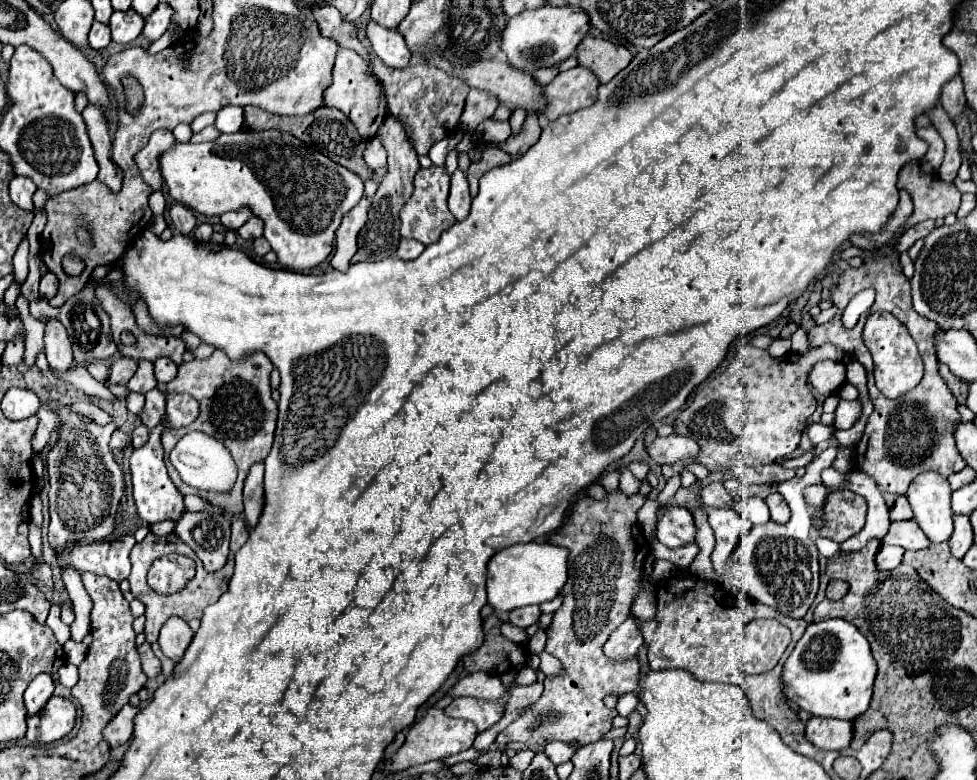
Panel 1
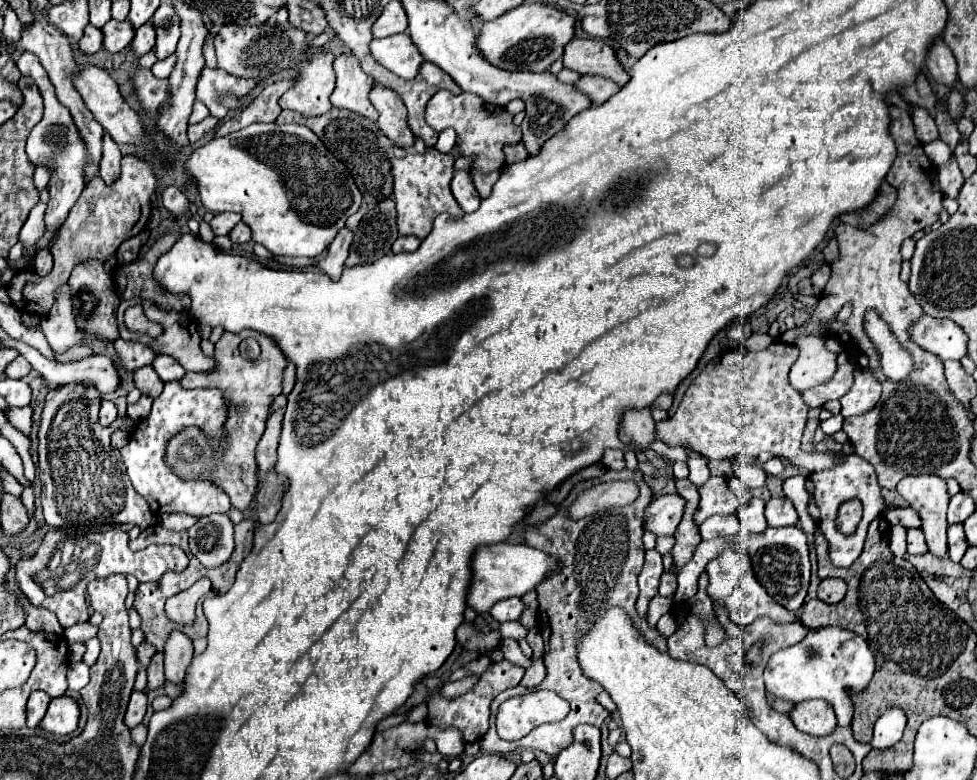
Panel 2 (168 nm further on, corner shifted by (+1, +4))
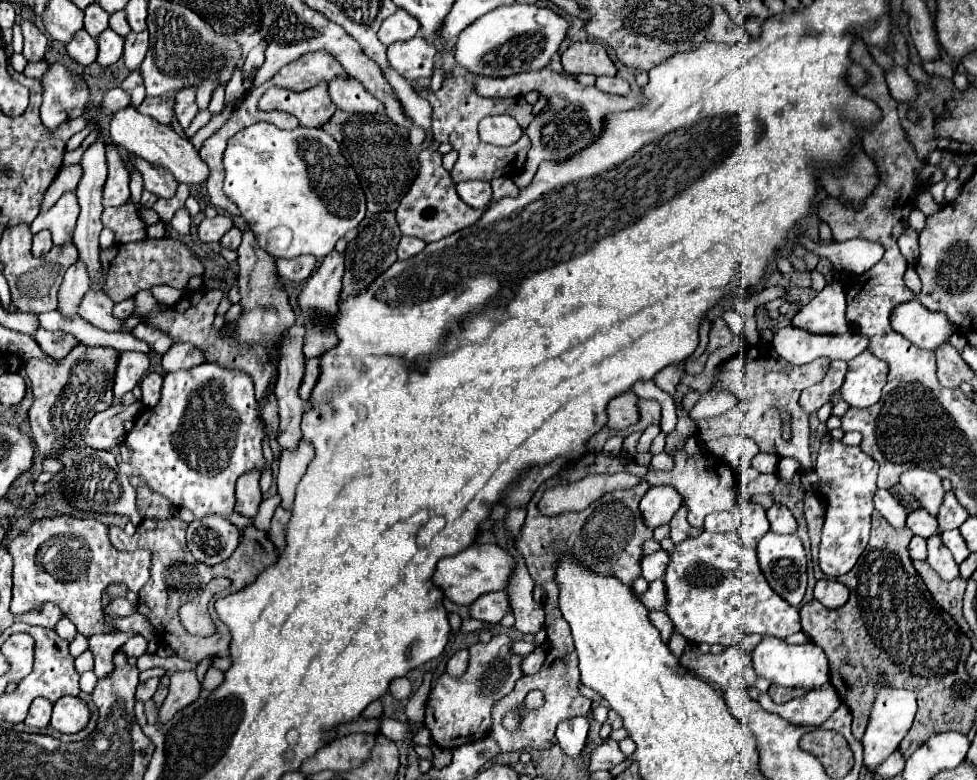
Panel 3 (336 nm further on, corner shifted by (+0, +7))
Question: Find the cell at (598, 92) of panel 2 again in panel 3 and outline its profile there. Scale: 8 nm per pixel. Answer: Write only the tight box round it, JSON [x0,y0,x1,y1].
[596,77,630,95]

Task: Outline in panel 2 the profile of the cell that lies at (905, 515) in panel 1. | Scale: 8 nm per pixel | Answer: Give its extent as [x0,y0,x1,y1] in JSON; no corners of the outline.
[885,508,921,528]

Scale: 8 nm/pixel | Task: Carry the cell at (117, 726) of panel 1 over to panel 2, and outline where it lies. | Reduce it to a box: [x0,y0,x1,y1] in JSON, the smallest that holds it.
[125,690,147,728]

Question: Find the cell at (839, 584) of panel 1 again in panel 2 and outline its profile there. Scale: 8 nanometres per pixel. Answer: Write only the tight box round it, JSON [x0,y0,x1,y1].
[817,578,847,604]

